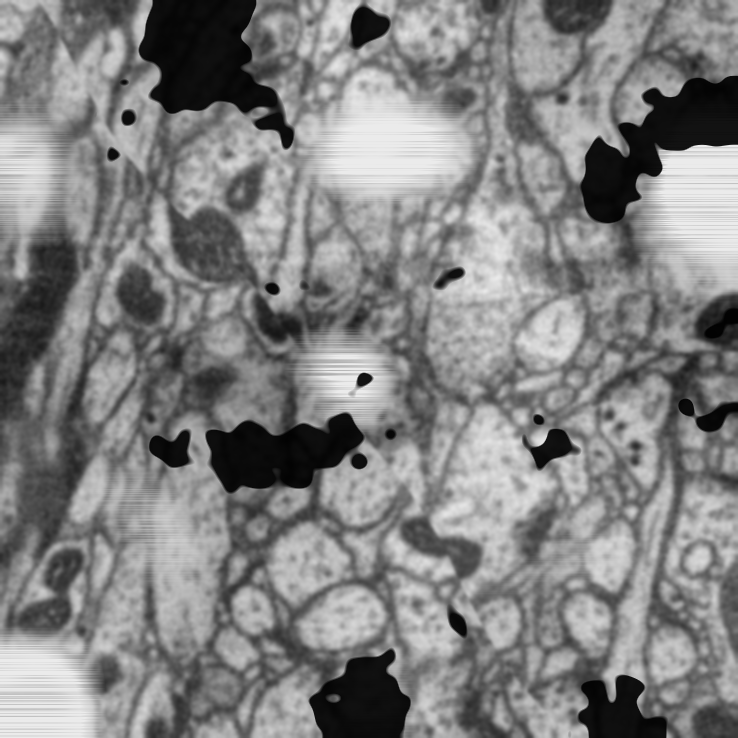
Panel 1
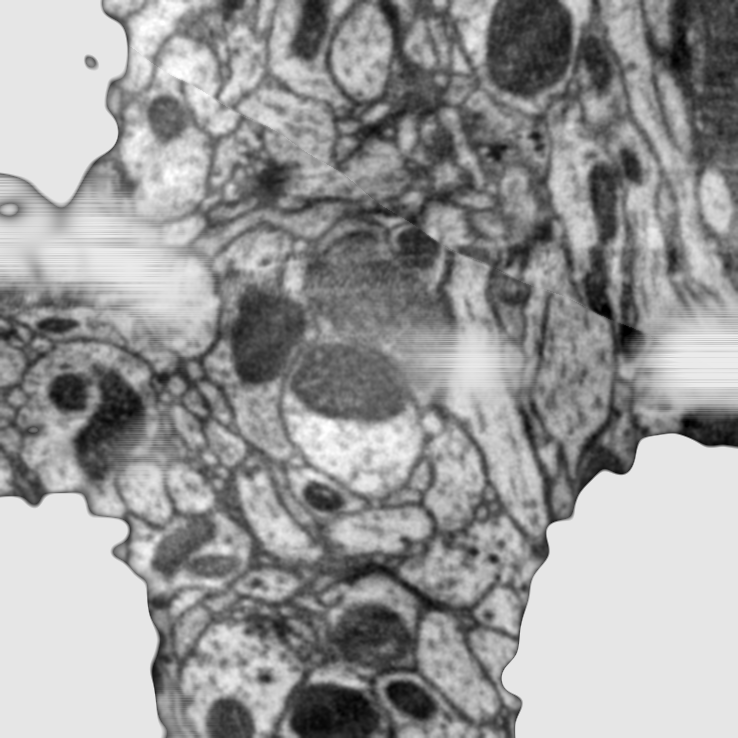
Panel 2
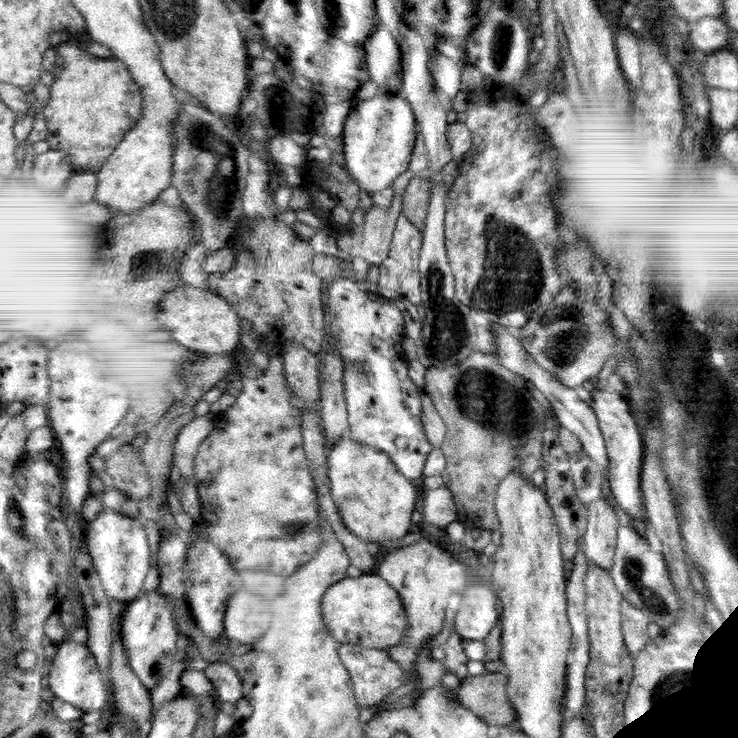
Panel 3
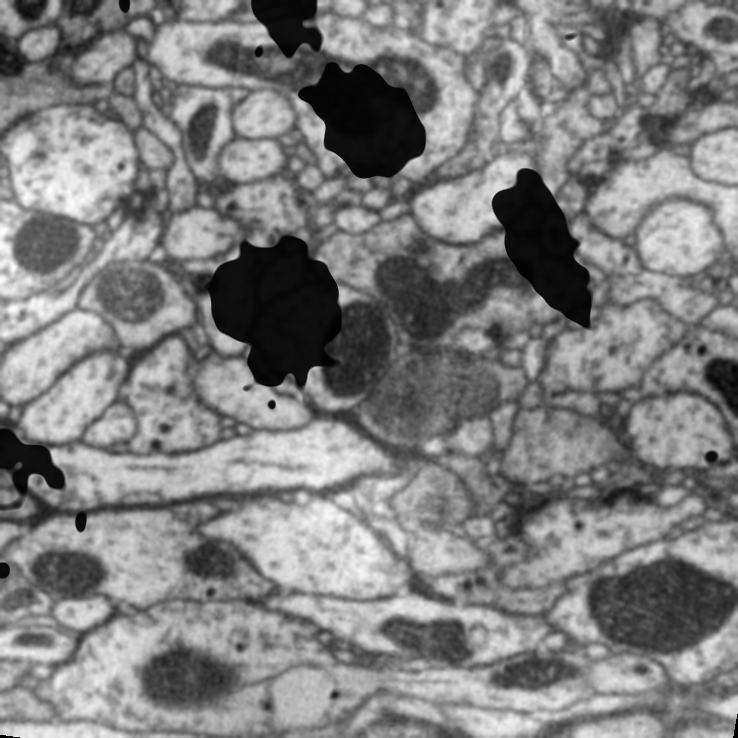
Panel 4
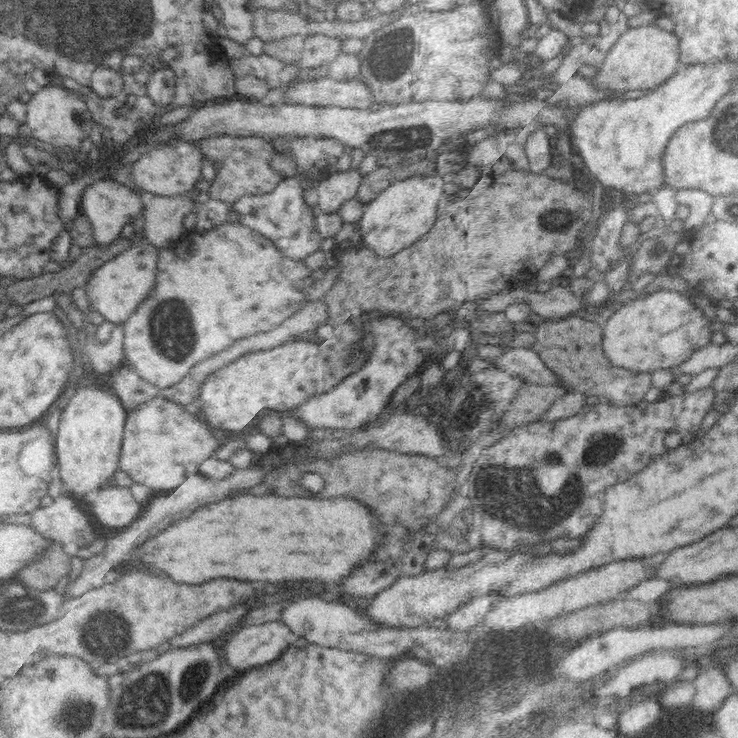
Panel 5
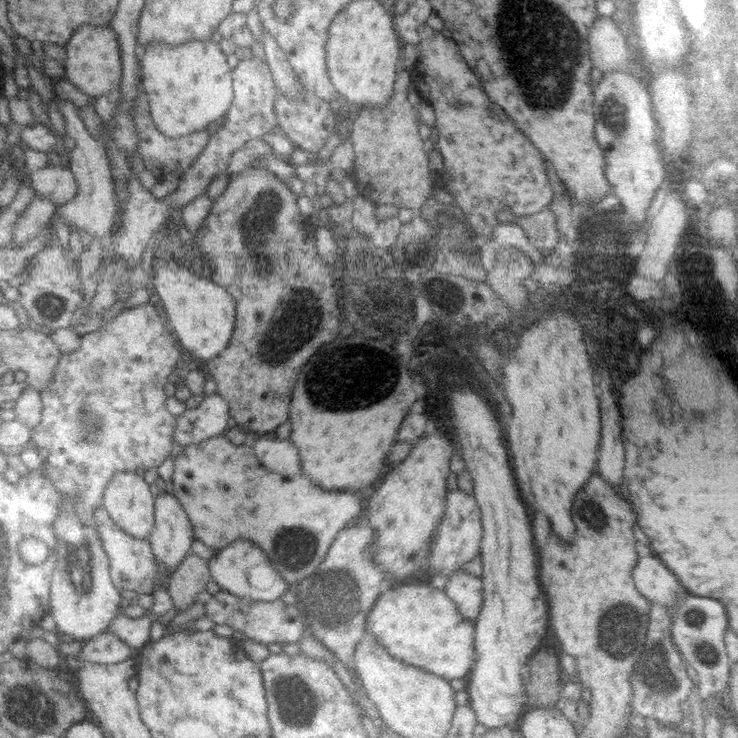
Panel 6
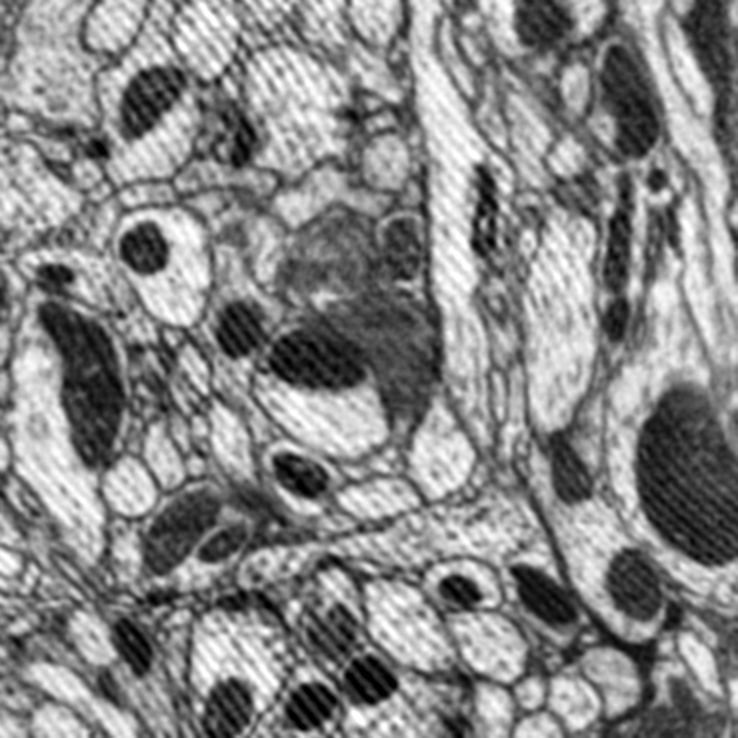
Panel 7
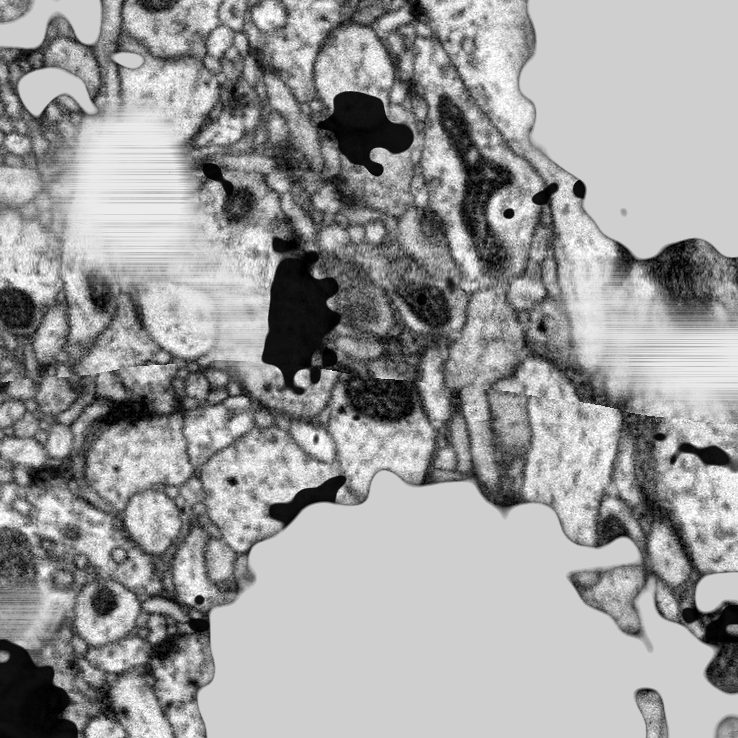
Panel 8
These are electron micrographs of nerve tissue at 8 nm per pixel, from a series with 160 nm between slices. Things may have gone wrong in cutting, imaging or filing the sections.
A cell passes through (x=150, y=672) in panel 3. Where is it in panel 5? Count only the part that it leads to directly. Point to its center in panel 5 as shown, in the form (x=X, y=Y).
(x=109, y=204)

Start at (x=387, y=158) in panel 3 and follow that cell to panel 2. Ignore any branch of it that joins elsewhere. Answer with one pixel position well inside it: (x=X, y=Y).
(x=361, y=55)

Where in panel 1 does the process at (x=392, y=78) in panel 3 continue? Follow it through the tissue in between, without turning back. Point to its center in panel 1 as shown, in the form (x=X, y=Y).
(x=380, y=2)

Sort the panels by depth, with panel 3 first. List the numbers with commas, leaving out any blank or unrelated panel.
3, 1, 5, 8, 6, 4, 2, 7

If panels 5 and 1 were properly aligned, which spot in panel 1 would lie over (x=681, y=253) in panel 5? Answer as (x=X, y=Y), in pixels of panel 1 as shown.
(x=450, y=73)

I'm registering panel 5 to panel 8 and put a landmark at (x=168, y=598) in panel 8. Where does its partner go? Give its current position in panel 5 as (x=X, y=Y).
(x=101, y=182)

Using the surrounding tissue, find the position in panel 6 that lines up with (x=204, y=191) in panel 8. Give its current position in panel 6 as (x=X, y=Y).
(x=228, y=190)

